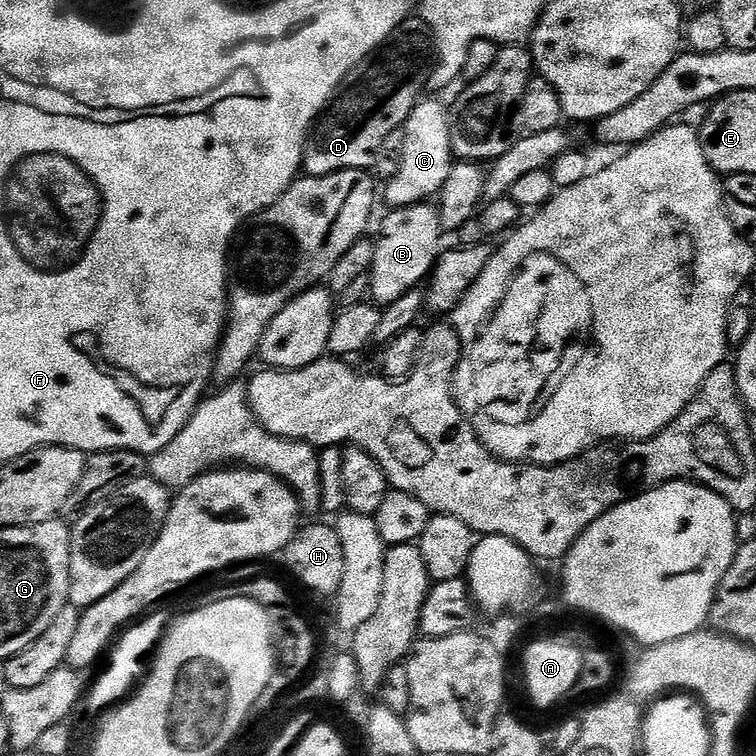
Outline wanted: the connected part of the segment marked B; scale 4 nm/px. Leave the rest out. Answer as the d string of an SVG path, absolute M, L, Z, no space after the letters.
M431 203L394 208L387 214L380 236L375 237L376 249L370 273L370 296L380 306L398 302L402 294L420 288L432 275L432 268L442 255L440 213Z

